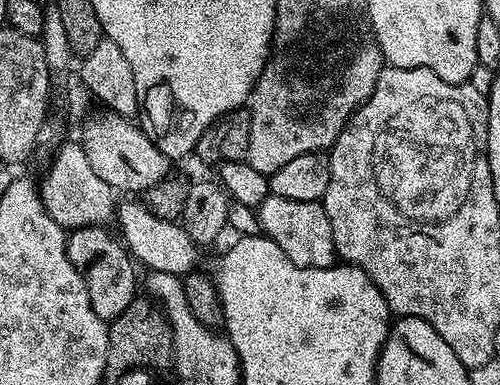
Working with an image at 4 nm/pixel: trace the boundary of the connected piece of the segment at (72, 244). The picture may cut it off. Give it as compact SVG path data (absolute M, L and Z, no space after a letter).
M105 225L74 227L68 232L65 241L67 257L71 261L71 265L75 265L75 269L84 274L87 293L91 297L91 309L95 309L95 313L99 313L99 317L106 321L119 317L119 313L123 313L123 309L127 309L127 305L131 305L131 301L138 298L139 295L137 275L133 272L133 267L135 268L134 260L131 258L124 242L114 232L113 236L109 230L110 228Z

